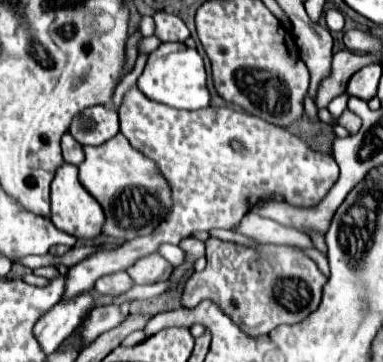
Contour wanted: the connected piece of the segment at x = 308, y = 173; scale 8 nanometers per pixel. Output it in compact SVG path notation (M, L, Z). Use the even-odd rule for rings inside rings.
M132 85L118 107L118 117L120 133L134 149L152 159L160 175L168 181L172 211L152 235L136 237L110 251L92 253L70 267L62 301L72 299L72 295L80 291L92 291L96 279L128 269L136 259L154 253L162 243L178 245L194 233L236 227L266 195L282 195L284 201L294 207L314 207L338 179L338 163L332 155L320 155L308 149L298 135L230 105L178 111L148 101L146 95ZM232 141L240 141L242 151L232 149Z

